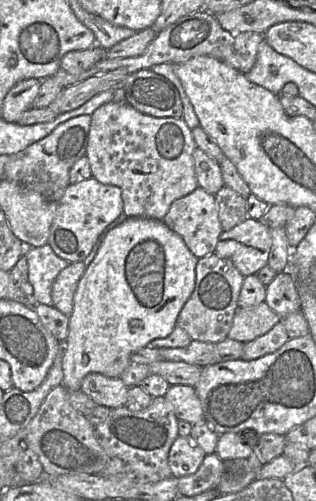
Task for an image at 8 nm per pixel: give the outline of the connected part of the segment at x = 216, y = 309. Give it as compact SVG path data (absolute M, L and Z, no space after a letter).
M215 253L198 259L195 288L183 306L176 325L194 341L218 343L228 338L239 306L238 299L244 278L230 260L221 258Z

